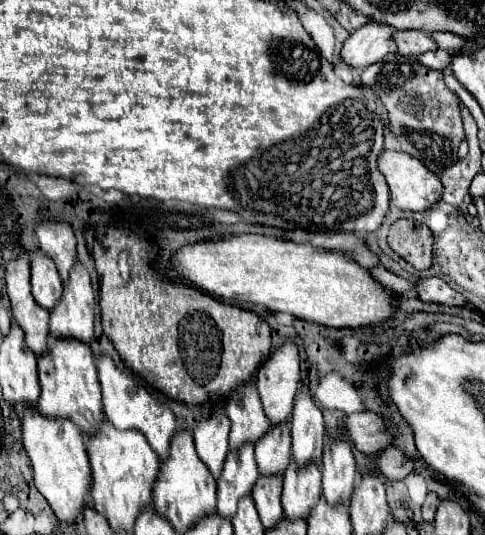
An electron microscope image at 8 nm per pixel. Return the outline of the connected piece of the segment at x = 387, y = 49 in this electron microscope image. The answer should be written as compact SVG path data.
M367 23L353 31L343 45L341 57L347 65L363 69L395 51L395 29L385 23Z

